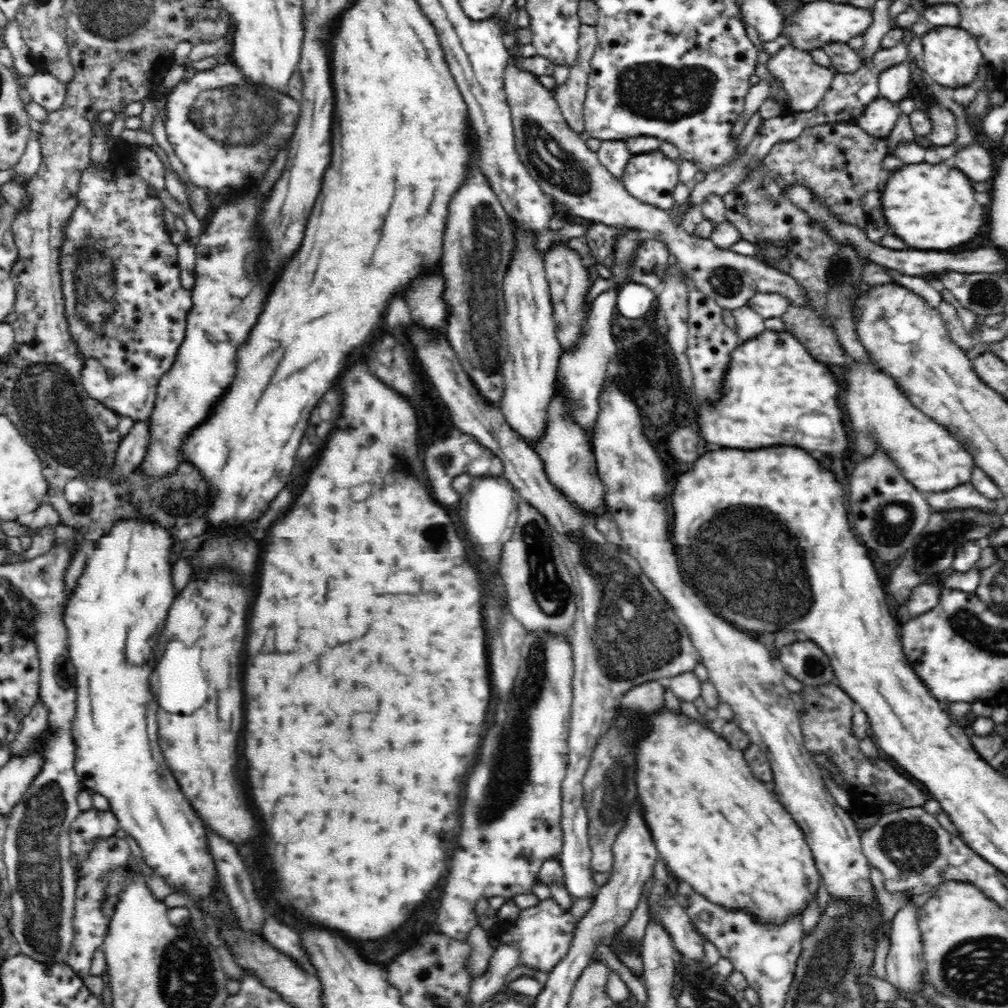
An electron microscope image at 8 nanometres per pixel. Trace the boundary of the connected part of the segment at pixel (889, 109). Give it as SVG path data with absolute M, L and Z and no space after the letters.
M878 97L874 99L854 120L862 131L877 138L887 138L898 120L898 108L891 100Z

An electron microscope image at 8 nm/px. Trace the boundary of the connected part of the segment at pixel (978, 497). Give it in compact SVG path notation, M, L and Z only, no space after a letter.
M972 483L959 484L952 490L946 490L932 499L926 496L926 500L930 500L933 511L945 509L963 509L963 508L978 508L984 511L991 511L990 507L993 503L993 508L996 508L998 502L989 501L983 494L980 494Z

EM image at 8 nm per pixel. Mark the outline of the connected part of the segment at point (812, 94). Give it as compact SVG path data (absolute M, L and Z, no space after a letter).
M792 44L782 47L775 54L771 54L767 68L789 98L788 106L797 112L808 112L816 108L818 102L824 98L824 94L830 90L836 74L831 67L816 64L810 52L796 49Z

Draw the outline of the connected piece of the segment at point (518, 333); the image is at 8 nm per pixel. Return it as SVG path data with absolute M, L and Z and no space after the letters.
M515 220L509 223L516 239L516 248L502 283L506 309L507 358L502 372L504 394L498 408L502 409L507 424L514 429L515 434L533 446L532 440L544 432L547 406L554 396L563 352L557 340L543 253L537 249L538 234L523 230Z

